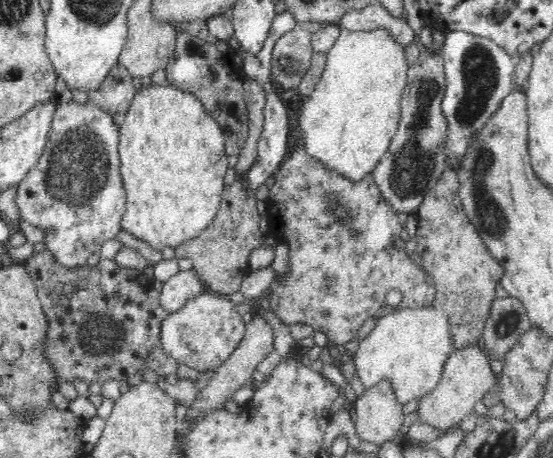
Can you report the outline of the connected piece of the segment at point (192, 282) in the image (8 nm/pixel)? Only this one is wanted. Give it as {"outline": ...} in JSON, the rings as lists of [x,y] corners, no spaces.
{"outline":[[[193,268],[180,270],[166,282],[163,282],[159,301],[167,312],[172,312],[172,310],[180,308],[184,300],[198,296],[204,290],[203,282]]]}

